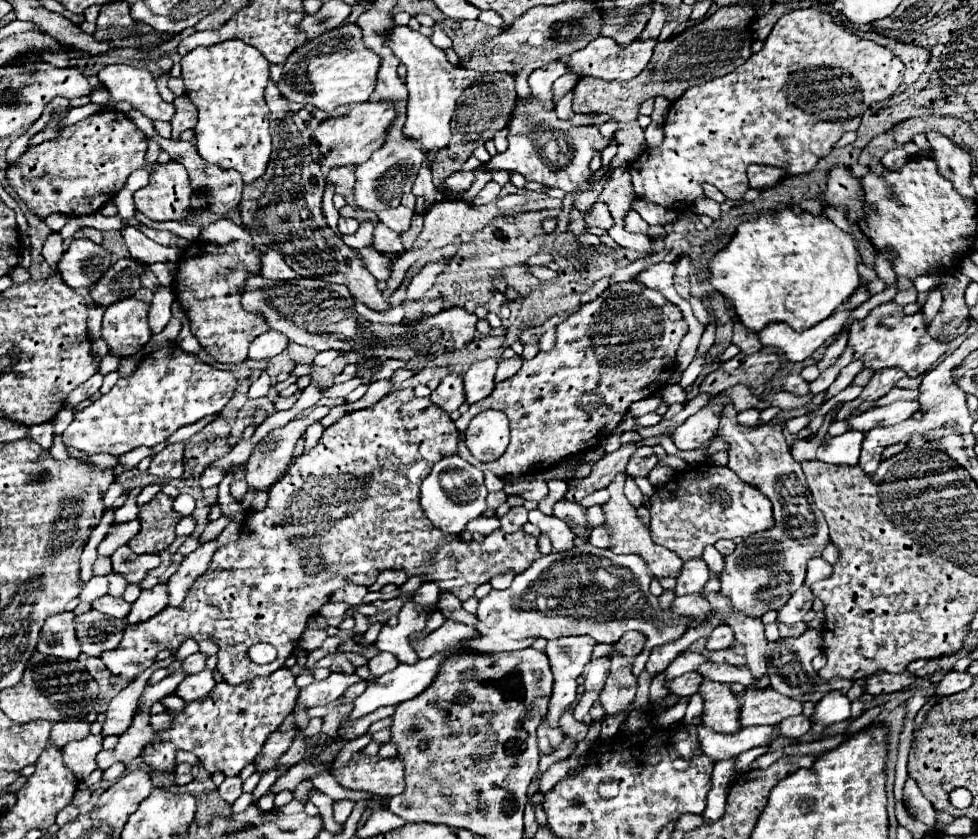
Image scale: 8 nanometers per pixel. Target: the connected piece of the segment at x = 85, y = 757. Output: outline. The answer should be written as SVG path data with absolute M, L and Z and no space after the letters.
M86 736L84 740L72 740L62 746L64 764L76 778L76 784L82 784L96 770L96 752L102 750L102 736Z

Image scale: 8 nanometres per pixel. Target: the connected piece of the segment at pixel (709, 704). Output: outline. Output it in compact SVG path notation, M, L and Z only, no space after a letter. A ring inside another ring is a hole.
M704 678L698 694L704 698L702 726L712 728L720 734L730 734L742 728L738 724L738 712L742 702L732 694L730 684Z

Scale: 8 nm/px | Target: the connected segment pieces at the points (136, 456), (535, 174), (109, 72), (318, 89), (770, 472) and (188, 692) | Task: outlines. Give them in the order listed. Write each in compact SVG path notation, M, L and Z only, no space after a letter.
M138 446L138 448L134 448L134 450L130 450L130 452L122 454L122 456L118 456L118 464L116 464L116 466L134 468L134 466L138 466L138 462L140 462L142 458L146 458L146 456L154 456L154 452L152 452L150 448L146 448L146 446Z
M548 64L546 68L538 68L530 74L528 84L534 100L518 100L512 112L510 126L514 132L508 138L508 150L490 158L490 162L480 164L480 168L494 170L510 170L520 172L526 180L546 184L550 188L560 188L564 192L572 192L576 188L590 188L586 180L590 176L588 164L594 158L594 152L602 152L612 140L604 138L596 126L572 126L570 122L558 120L552 108L552 82L566 72L566 64Z
M110 64L100 72L100 82L110 90L112 100L126 100L134 110L142 112L150 120L170 122L174 116L174 104L164 102L156 90L154 76L146 68L130 64Z
M363 2L361 5L353 5L346 23L334 30L324 32L322 36L302 44L288 56L288 60L282 66L282 78L278 82L278 88L282 96L290 102L298 102L302 106L312 104L320 110L334 110L338 106L346 106L352 102L366 102L376 86L376 74L380 68L380 58L366 48L362 42L362 30L356 23L358 17L374 2Z
M728 402L720 414L720 426L714 434L714 440L724 440L728 442L728 468L734 470L744 482L752 482L758 486L772 502L774 508L774 526L768 528L766 532L756 532L748 538L744 538L736 550L730 556L724 556L724 570L718 574L722 594L732 602L732 610L742 612L746 616L762 616L768 610L780 610L788 596L792 596L804 582L806 576L806 562L812 556L820 556L822 550L826 548L826 540L830 542L828 536L828 524L822 516L822 512L816 508L810 490L806 488L806 478L802 472L802 466L792 458L790 446L784 440L782 434L782 424L760 424L760 426L742 426L736 420L736 408L732 402Z
M202 670L198 674L192 674L192 676L186 676L182 680L182 684L176 688L176 694L186 700L186 702L192 702L192 700L200 700L200 698L206 698L212 688L216 686L214 678L212 678L212 672L210 670Z

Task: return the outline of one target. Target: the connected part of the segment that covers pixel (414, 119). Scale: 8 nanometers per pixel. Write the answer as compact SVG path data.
M394 24L384 44L394 52L394 56L408 68L406 88L408 88L408 120L404 124L404 132L410 138L416 138L422 144L424 152L440 150L450 142L450 118L456 108L456 100L462 94L462 88L482 80L480 72L452 66L446 60L446 54L436 48L430 38L422 36L420 32L410 30L410 26Z

